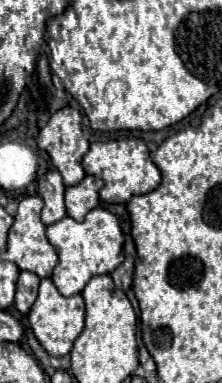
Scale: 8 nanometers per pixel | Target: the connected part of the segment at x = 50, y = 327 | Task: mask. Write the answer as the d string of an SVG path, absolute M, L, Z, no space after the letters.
M42 279L38 299L36 299L36 303L32 305L32 309L28 313L28 321L30 321L30 327L36 335L36 339L40 341L40 345L50 355L54 355L54 357L68 355L72 351L72 345L74 345L76 337L84 329L84 299L82 299L82 295L64 297L64 295L58 293L52 279Z

